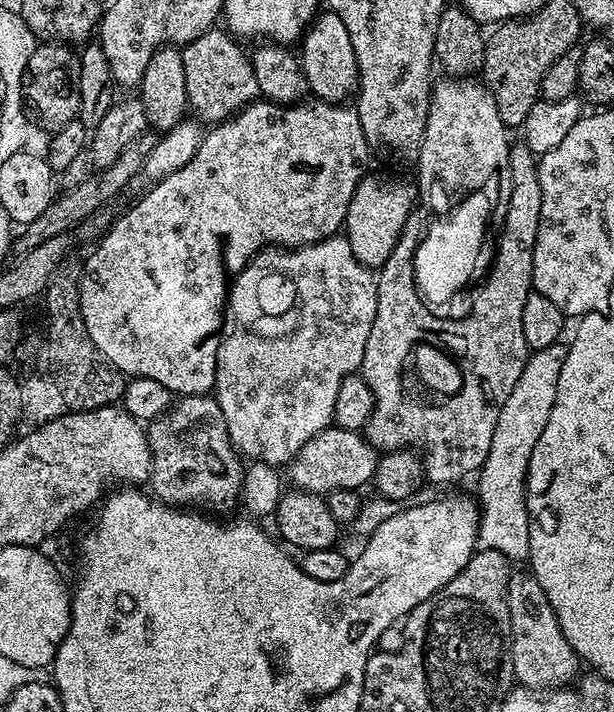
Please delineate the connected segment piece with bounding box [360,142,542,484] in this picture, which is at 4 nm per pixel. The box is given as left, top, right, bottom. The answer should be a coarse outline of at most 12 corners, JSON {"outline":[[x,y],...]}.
{"outline":[[523,142],[472,313],[416,289],[406,218],[378,269],[360,372],[366,439],[424,444],[424,475],[479,473],[530,349],[542,214]]}

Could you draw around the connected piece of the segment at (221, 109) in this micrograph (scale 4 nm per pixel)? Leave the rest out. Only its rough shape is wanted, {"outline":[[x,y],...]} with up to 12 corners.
{"outline":[[214,27],[183,45],[188,103],[205,125],[260,96],[249,53]]}

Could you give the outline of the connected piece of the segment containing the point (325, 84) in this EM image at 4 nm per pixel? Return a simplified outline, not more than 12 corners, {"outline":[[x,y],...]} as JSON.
{"outline":[[324,10],[299,41],[308,91],[351,101],[358,58],[338,14]]}

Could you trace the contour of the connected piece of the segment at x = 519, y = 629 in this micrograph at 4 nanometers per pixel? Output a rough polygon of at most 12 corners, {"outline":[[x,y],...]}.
{"outline":[[531,571],[506,590],[515,683],[571,685],[582,661]]}

